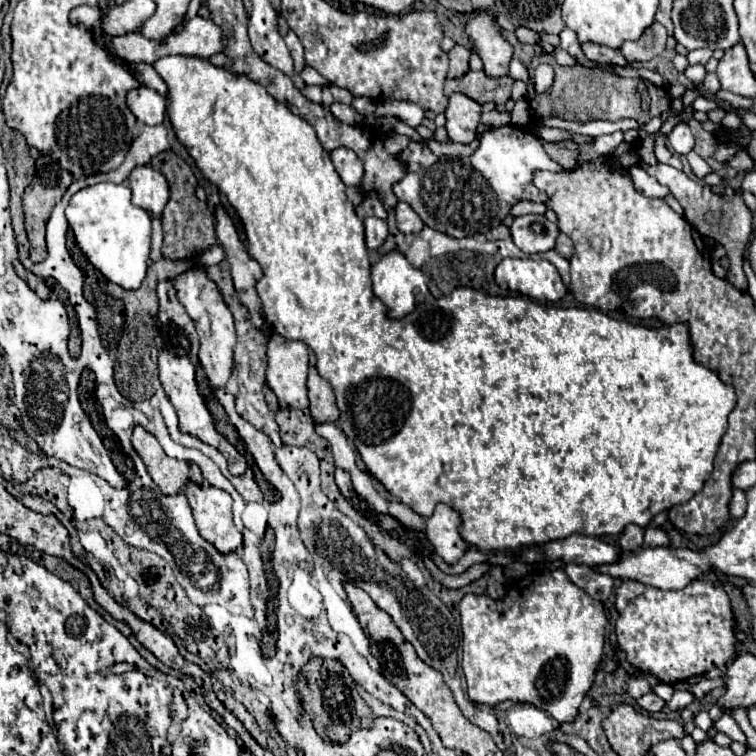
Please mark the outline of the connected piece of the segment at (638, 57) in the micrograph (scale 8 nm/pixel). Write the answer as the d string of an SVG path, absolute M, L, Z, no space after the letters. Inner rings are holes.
M651 25L639 41L627 41L619 47L627 63L643 63L653 57L659 57L665 49L667 31L663 25Z

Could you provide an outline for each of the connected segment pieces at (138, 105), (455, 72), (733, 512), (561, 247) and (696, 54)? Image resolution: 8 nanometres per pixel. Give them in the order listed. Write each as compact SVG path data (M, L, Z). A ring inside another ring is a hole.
M137 87L137 89L129 91L129 95L127 95L127 107L133 111L137 121L141 121L145 125L163 123L165 105L167 105L167 99L147 87Z
M455 45L449 51L449 77L457 79L457 77L465 75L469 71L469 57L471 57L469 49L465 49L461 45Z
M735 489L735 491L733 491L733 497L731 497L731 501L729 501L729 515L731 515L731 519L743 517L743 515L745 515L745 507L747 507L747 503L745 503L745 493L743 493L741 489Z
M559 233L559 237L557 237L557 245L555 245L555 251L557 251L561 257L571 259L571 255L573 255L573 243L571 243L571 239L569 239L565 233Z
M695 49L695 51L689 51L689 53L687 53L687 59L689 59L691 65L695 65L695 63L705 65L711 55L713 55L711 49Z

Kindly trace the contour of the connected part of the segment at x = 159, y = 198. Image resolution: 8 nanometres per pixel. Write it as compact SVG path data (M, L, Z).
M141 165L131 171L129 185L133 189L133 203L143 207L149 215L161 217L169 201L167 179L151 165Z

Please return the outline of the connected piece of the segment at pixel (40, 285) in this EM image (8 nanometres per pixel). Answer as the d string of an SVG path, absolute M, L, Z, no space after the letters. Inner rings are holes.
M15 259L15 261L13 261L13 267L15 267L17 275L19 275L21 279L25 279L25 281L29 283L29 287L31 287L31 289L41 297L41 299L47 299L47 297L51 295L51 291L47 289L45 281L43 281L43 279L39 279L39 277L35 277L29 269L25 269L25 267L23 267L23 263L21 263L19 259Z

